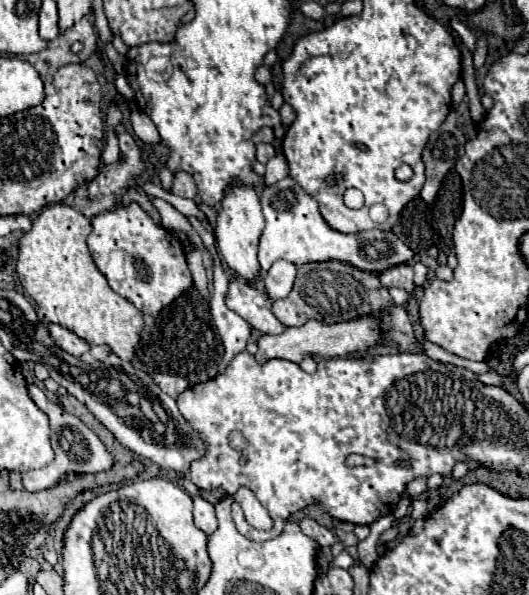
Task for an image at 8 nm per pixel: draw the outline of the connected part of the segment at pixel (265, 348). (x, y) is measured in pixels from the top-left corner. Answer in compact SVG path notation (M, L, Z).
M372 317L356 319L350 323L336 323L336 325L324 325L320 321L308 321L302 327L288 327L280 335L262 335L258 339L258 351L254 359L258 363L264 363L266 359L290 359L294 363L300 363L304 357L348 357L350 353L362 353L370 347L374 347L374 341L382 339L384 335L376 331L378 323Z

